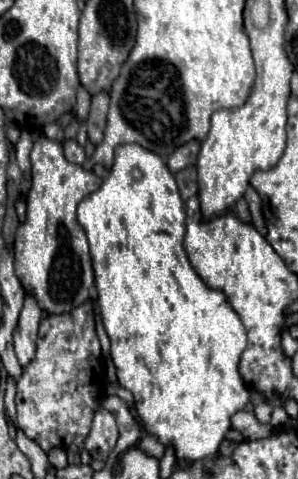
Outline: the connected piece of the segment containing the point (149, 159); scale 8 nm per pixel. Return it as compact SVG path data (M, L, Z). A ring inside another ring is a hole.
M120 145L116 147L114 153L114 165L110 169L110 175L106 177L106 181L102 183L102 187L94 193L90 193L88 197L84 197L78 205L78 221L86 231L86 237L90 241L90 255L92 255L92 263L94 263L94 277L96 277L96 291L98 291L98 307L102 313L102 321L106 327L106 333L110 337L110 355L112 361L116 365L116 375L118 375L118 383L128 389L134 395L134 409L136 415L142 421L142 427L148 435L156 437L164 447L174 447L176 451L176 459L182 463L194 463L194 461L202 461L202 459L212 459L218 461L220 457L220 445L230 429L230 417L238 411L242 411L248 401L250 401L250 389L246 387L246 383L240 377L238 371L238 363L240 363L240 355L246 349L246 329L242 325L242 321L238 319L238 315L232 311L232 307L228 305L224 293L208 289L204 285L204 281L196 275L196 271L190 267L186 251L182 247L184 241L184 201L180 199L174 175L168 171L166 163L152 151L142 149L140 145ZM140 171L142 175L136 177L134 173Z

